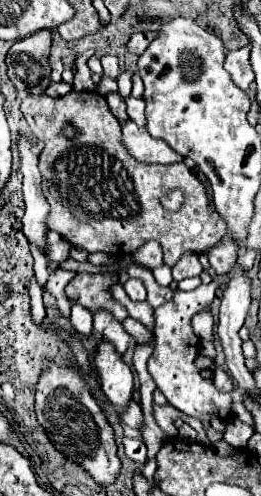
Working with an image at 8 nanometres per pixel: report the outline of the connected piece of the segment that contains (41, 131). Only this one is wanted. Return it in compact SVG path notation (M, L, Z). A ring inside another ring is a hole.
M70 91L64 97L48 97L46 93L28 95L22 101L22 113L34 137L44 141L38 167L42 173L42 189L46 201L50 203L50 229L58 231L74 247L86 249L88 253L106 251L114 257L124 257L132 255L142 243L156 239L164 249L164 263L172 267L184 253L202 253L206 247L218 243L218 239L226 235L226 221L210 203L210 197L194 171L190 171L184 163L144 165L126 155L126 149L118 143L120 123L110 113L110 107L100 93ZM64 123L74 123L80 127L80 135L74 141L68 141L62 135ZM172 189L180 189L184 195L184 203L178 211L168 211L160 203L160 197Z

